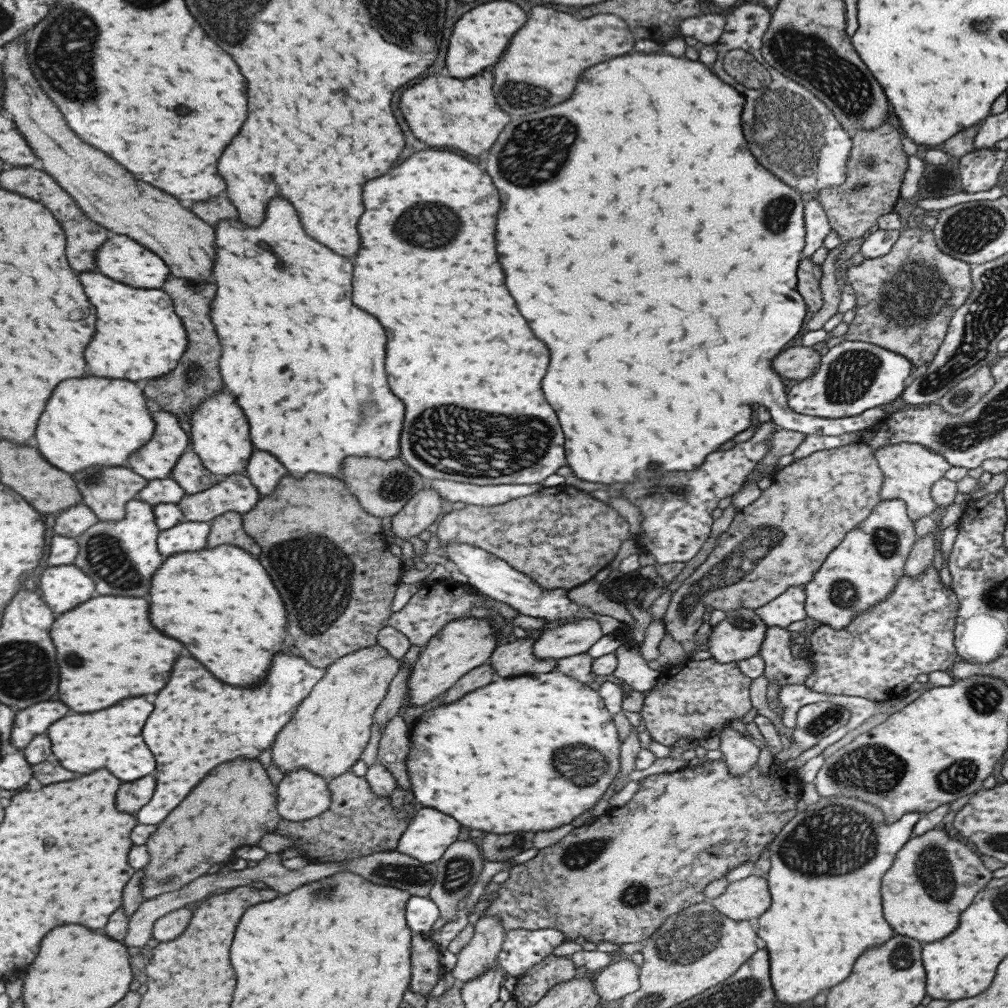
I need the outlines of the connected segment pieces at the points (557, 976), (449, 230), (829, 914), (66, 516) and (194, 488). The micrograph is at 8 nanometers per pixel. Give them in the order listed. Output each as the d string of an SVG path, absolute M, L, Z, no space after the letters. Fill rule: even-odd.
M551 954L518 978L514 991L508 997L516 1000L519 1006L533 1007L550 988L572 980L575 974L576 968L570 956Z
M422 150L404 160L400 166L392 168L386 172L386 176L380 176L364 186L364 206L366 212L362 214L358 222L358 232L362 238L362 248L356 256L354 264L354 304L360 306L362 310L374 314L382 326L386 328L388 344L386 344L386 374L388 374L388 384L392 392L406 404L406 422L402 430L402 440L400 440L400 454L404 462L408 462L412 469L422 475L425 480L442 479L456 482L468 482L468 484L478 484L478 486L488 486L488 484L543 484L544 480L552 474L556 474L558 468L566 464L564 456L564 432L560 428L558 416L552 410L552 406L546 402L540 382L542 376L546 374L548 368L548 348L534 336L530 330L528 322L524 316L518 312L514 298L510 296L508 288L504 286L504 270L498 262L496 254L496 218L500 210L500 196L496 186L492 184L490 176L482 172L476 164L464 160L458 154L452 152L438 152L438 150ZM442 460L466 460L466 464L442 464Z
M819 798L819 800L808 806L804 812L797 813L784 825L784 828L774 837L774 840L768 847L770 857L770 870L768 870L768 886L772 898L772 906L768 908L768 912L761 914L753 923L758 933L761 946L764 947L768 954L770 954L770 978L772 978L772 988L776 992L776 998L780 1002L784 1002L787 1006L802 1004L802 1002L808 1002L812 1000L814 996L818 996L824 988L832 988L836 984L840 984L842 980L846 980L852 972L852 966L856 962L856 958L874 948L874 946L882 946L886 940L896 934L892 932L892 928L888 926L888 922L884 920L882 914L882 906L880 906L880 886L882 886L882 876L888 872L888 868L892 866L894 858L896 858L896 852L910 840L914 825L920 818L920 813L911 813L902 816L902 820L886 826L884 824L884 818L880 814L880 810L876 810L874 806L866 804L866 802L858 802L854 798L834 798L834 800L826 800L826 798Z
M82 502L58 513L58 518L56 518L54 524L54 532L56 532L56 535L75 539L84 530L94 526L98 520L99 518L92 512L92 509Z
M190 449L180 456L170 477L190 495L204 492L207 488L218 484L220 480L224 480L224 476L210 472L202 464L200 457Z

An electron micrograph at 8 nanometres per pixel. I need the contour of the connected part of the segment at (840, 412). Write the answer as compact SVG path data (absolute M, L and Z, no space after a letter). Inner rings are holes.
M844 341L829 348L820 368L787 393L790 409L819 419L842 419L892 403L905 391L904 382L914 366L905 356L868 342Z

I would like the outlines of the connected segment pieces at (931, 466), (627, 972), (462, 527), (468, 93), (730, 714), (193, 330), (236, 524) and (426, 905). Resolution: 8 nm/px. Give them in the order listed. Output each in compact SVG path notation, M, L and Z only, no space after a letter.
M900 442L900 444L878 448L874 456L882 471L882 477L884 477L882 488L880 488L882 500L903 500L913 523L920 518L938 516L939 507L932 499L930 490L932 484L938 482L946 470L951 467L944 456L940 456L938 452L932 452L930 448L910 442Z
M620 960L603 968L594 980L594 990L602 1002L618 1000L640 987L640 968L632 960Z
M572 485L543 487L542 489L510 502L493 507L468 505L460 510L446 511L433 528L440 543L472 544L505 560L510 566L534 579L545 589L572 589L588 582L612 562L624 541L631 537L629 522L619 512Z
M482 72L482 76L478 74L470 80L432 76L402 94L400 110L418 140L436 148L456 148L470 156L480 156L494 146L504 126L512 120L511 115L498 108L492 84L494 78L490 72Z
M714 657L686 660L659 673L656 686L646 692L640 715L652 740L667 747L682 738L710 738L732 720L742 719L753 707L749 695L751 680L738 663L722 664Z
M170 276L168 282L164 284L164 290L172 296L174 308L176 308L178 316L184 322L184 328L188 332L186 335L188 344L186 352L178 360L176 368L170 374L160 376L158 380L148 381L143 393L150 404L174 414L176 419L188 418L188 416L194 414L194 410L204 400L215 396L214 394L218 390L226 389L218 364L218 358L222 354L222 346L220 346L220 340L216 336L214 324L208 316L210 310L212 310L212 300L216 296L216 286L214 284L202 284L200 288L196 288L196 286L192 286L184 280L178 280L178 278Z
M224 512L210 522L207 548L216 548L223 544L242 548L250 554L260 554L260 546L246 534L242 516L238 512Z
M411 896L408 899L405 918L413 934L427 935L438 917L439 908L429 897Z

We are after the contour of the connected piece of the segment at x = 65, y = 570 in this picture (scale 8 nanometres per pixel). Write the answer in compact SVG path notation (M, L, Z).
M62 564L44 569L40 588L54 616L60 616L96 596L94 580L90 580L90 576L75 564Z

